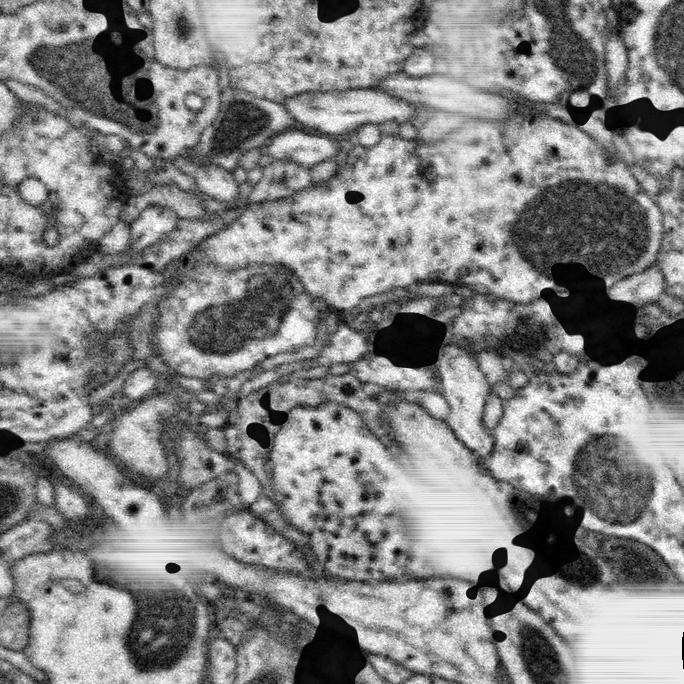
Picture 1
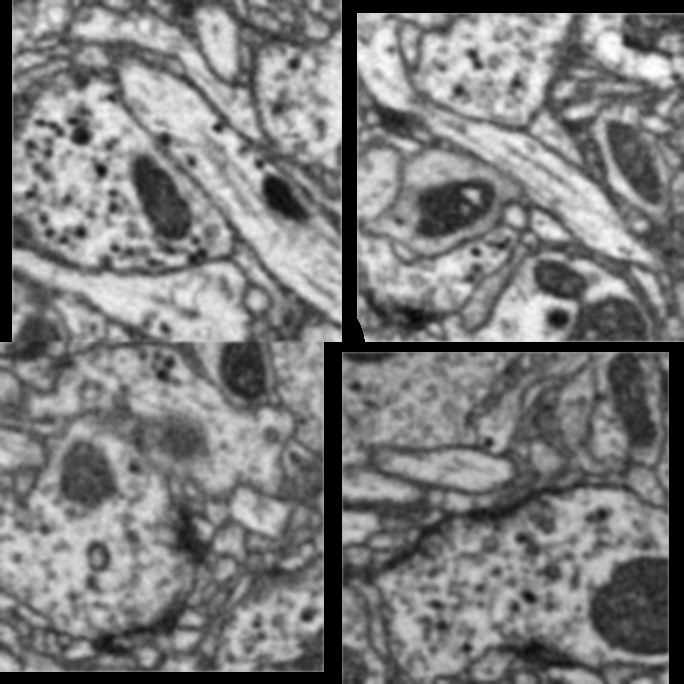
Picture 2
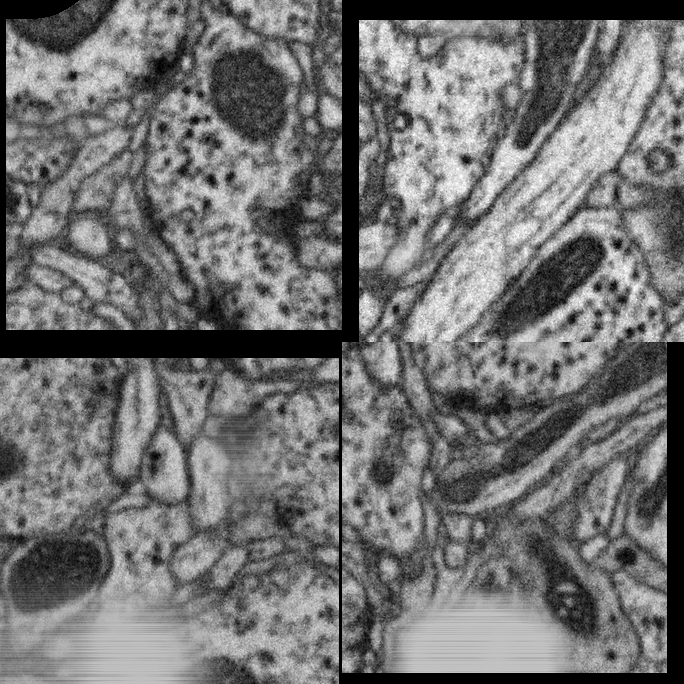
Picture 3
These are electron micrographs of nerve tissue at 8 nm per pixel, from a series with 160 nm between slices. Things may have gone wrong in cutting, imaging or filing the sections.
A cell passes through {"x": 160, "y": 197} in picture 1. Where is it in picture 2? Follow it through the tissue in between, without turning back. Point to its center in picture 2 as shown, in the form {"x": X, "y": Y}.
{"x": 230, "y": 539}

